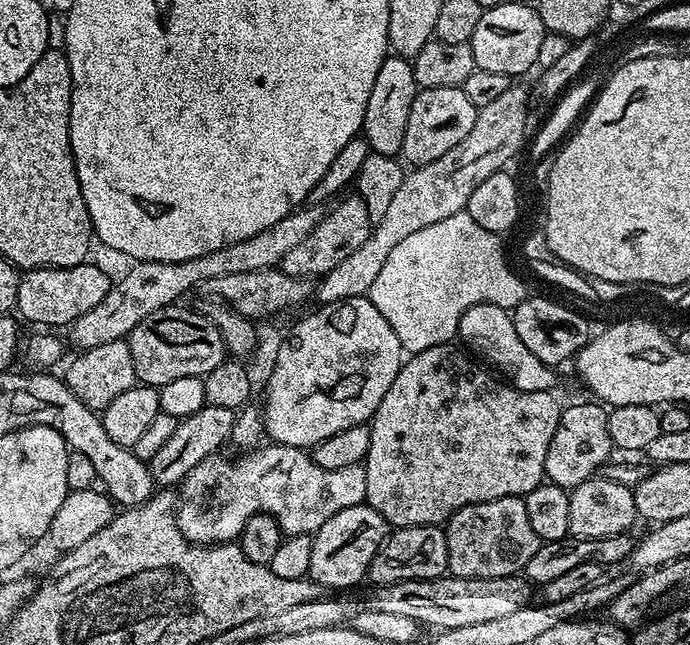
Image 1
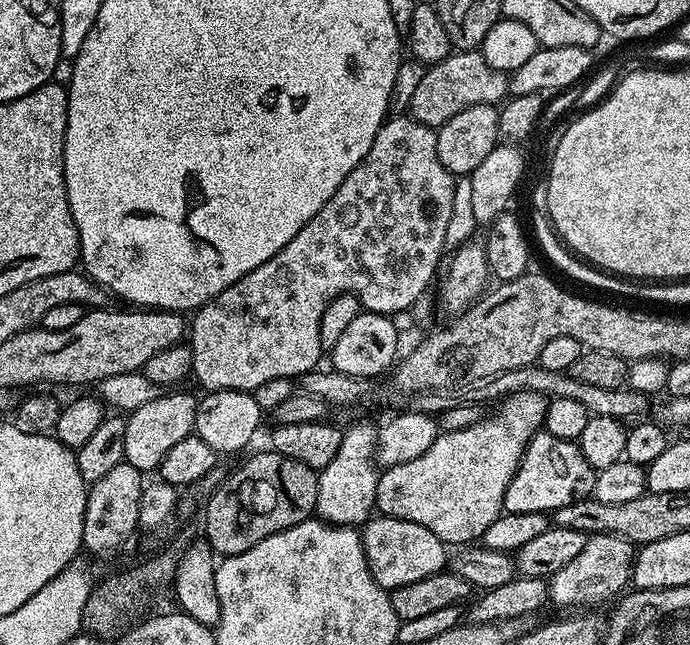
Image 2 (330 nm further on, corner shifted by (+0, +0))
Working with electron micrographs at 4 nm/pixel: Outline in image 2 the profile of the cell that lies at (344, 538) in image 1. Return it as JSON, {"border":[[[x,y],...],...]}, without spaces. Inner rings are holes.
{"border":[[[377,515],[363,525],[360,541],[374,582],[378,582],[378,586],[382,586],[385,590],[410,586],[410,582],[418,582],[422,578],[430,578],[430,574],[445,571],[444,541],[438,538],[438,534],[430,534],[426,526],[416,522]]]}

